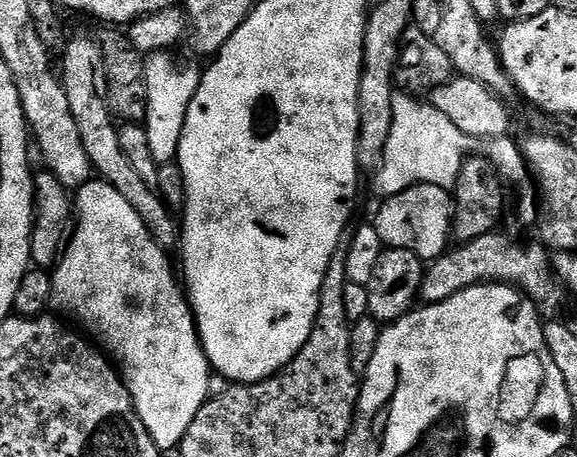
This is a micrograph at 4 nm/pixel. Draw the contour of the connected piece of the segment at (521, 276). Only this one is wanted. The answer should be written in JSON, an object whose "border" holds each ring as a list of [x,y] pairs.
{"border":[[[499,231],[456,244],[426,266],[419,288],[419,301],[436,305],[474,285],[498,283],[514,285],[519,292],[530,297],[536,306],[555,305],[559,301],[559,293],[561,294],[560,283],[551,270],[548,250],[542,244],[534,244],[514,245],[513,242],[506,241]]]}

